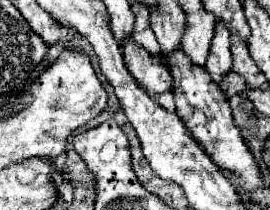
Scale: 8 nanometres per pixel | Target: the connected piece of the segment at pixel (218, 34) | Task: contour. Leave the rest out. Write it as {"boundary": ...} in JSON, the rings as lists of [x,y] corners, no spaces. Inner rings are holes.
{"boundary":[[[217,18],[217,24],[215,24],[215,36],[213,36],[213,40],[211,40],[209,58],[207,58],[207,62],[205,62],[205,68],[209,70],[213,82],[217,82],[217,84],[219,84],[221,78],[231,70],[231,48],[229,48],[229,46],[231,46],[231,44],[229,44],[229,30],[227,30],[225,24],[219,22],[219,18]]]}

